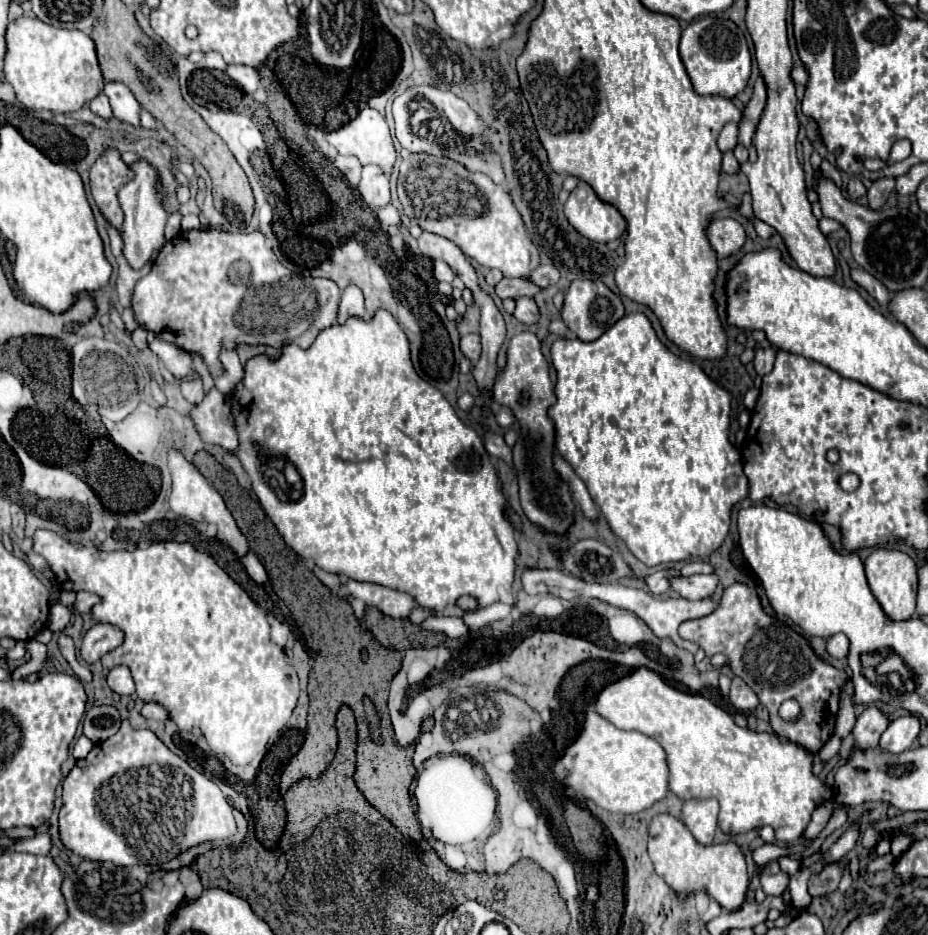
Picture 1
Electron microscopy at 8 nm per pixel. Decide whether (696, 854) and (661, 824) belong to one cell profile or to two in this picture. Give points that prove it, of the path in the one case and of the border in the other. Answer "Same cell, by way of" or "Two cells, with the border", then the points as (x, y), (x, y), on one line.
Same cell, by way of (680, 832)

